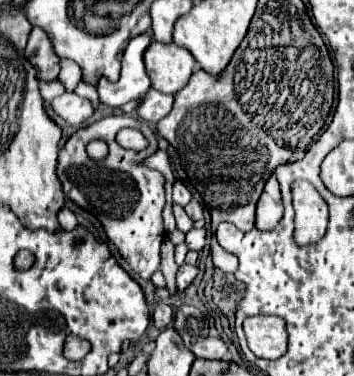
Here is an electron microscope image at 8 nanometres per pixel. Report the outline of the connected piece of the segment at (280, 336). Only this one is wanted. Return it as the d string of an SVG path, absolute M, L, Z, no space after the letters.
M256 315L244 321L250 351L258 357L278 359L286 353L286 327L280 317Z

